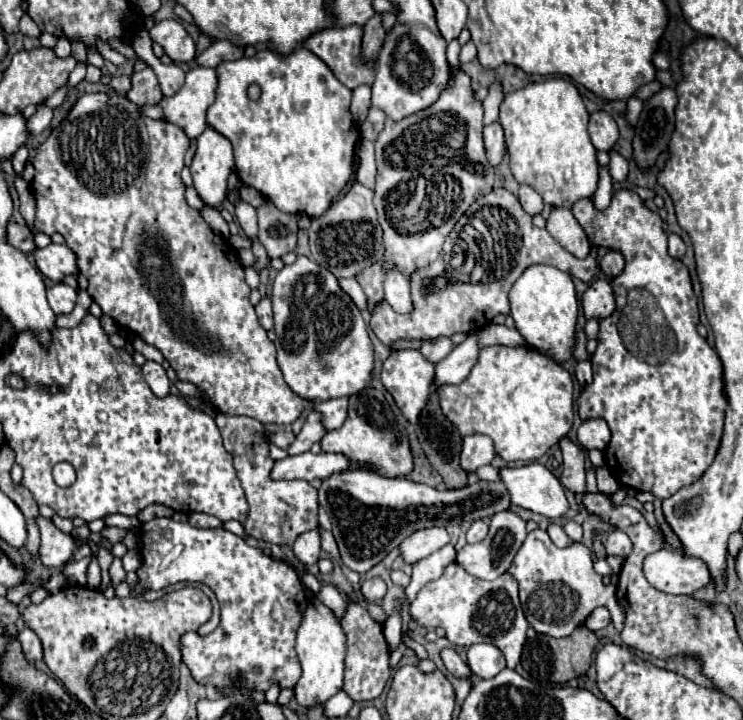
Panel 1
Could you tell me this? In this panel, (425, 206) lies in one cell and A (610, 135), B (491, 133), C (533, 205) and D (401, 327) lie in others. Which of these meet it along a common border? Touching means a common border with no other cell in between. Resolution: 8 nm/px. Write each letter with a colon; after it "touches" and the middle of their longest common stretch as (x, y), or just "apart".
A: apart
B: touches (485, 149)
C: apart
D: touches (450, 231)

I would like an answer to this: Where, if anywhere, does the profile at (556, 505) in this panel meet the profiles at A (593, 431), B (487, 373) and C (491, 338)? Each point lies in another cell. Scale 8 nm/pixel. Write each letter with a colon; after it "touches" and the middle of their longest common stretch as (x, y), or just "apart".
A: apart
B: touches (532, 461)
C: apart

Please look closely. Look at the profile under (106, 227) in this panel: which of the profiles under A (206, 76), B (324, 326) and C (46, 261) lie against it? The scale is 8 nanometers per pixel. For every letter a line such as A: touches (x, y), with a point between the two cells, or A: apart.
A: touches (180, 128)
B: touches (284, 379)
C: touches (76, 256)

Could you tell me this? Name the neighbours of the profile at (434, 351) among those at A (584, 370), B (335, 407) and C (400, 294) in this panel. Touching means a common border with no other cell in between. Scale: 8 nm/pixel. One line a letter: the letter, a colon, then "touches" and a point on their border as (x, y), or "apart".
A: apart
B: apart
C: apart

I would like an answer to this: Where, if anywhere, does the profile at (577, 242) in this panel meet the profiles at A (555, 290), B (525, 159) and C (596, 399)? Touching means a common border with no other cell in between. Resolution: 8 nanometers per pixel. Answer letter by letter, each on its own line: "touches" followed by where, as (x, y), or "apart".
A: apart
B: touches (561, 206)
C: touches (581, 225)

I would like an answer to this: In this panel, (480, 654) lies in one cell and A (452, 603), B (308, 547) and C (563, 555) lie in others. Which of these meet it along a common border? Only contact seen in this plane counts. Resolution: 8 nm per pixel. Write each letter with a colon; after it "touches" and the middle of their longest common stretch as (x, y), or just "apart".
A: touches (492, 644)
B: apart
C: apart

